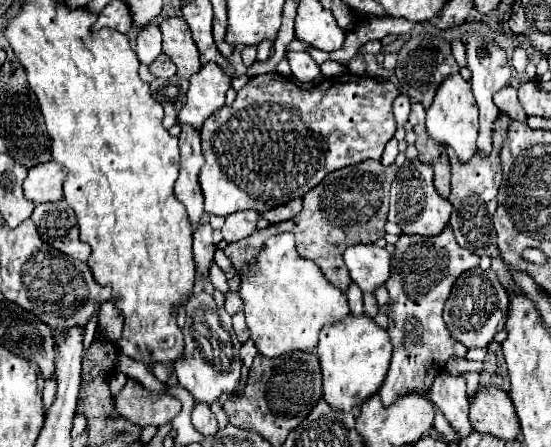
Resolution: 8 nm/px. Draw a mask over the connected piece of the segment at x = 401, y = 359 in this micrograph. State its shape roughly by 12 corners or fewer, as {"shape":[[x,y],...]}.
{"shape":[[450,226],[392,256],[392,360],[378,396],[426,394],[452,356],[442,308],[480,258]]}

